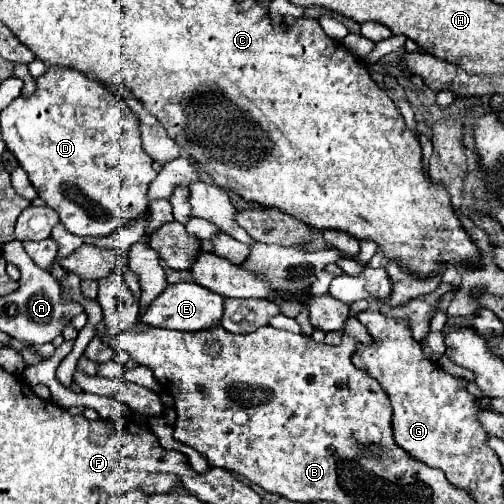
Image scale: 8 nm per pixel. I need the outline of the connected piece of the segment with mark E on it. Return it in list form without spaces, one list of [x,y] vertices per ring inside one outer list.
[[[168,284],[164,292],[150,302],[150,306],[138,316],[142,324],[150,324],[156,328],[168,330],[200,330],[212,324],[220,324],[220,316],[224,312],[224,296],[208,292],[208,288],[200,288],[200,284]]]

